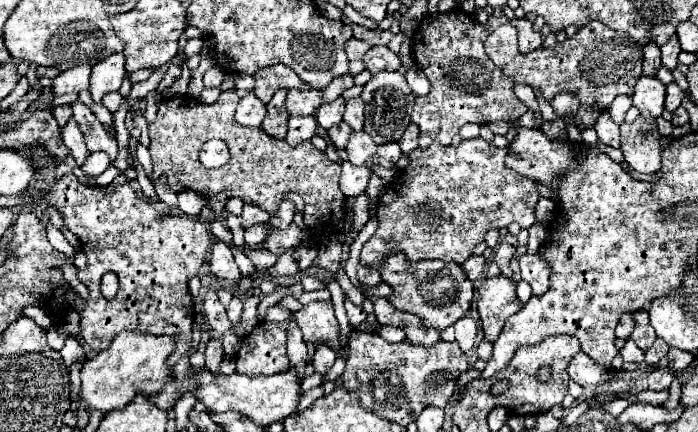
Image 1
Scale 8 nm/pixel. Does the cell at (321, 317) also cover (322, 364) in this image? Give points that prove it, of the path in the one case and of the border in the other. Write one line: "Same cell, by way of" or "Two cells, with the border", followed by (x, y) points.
Two cells, with the border (316, 346), (318, 344), (327, 344), (328, 346), (330, 346), (330, 348), (332, 348), (332, 350), (335, 350), (337, 353)

